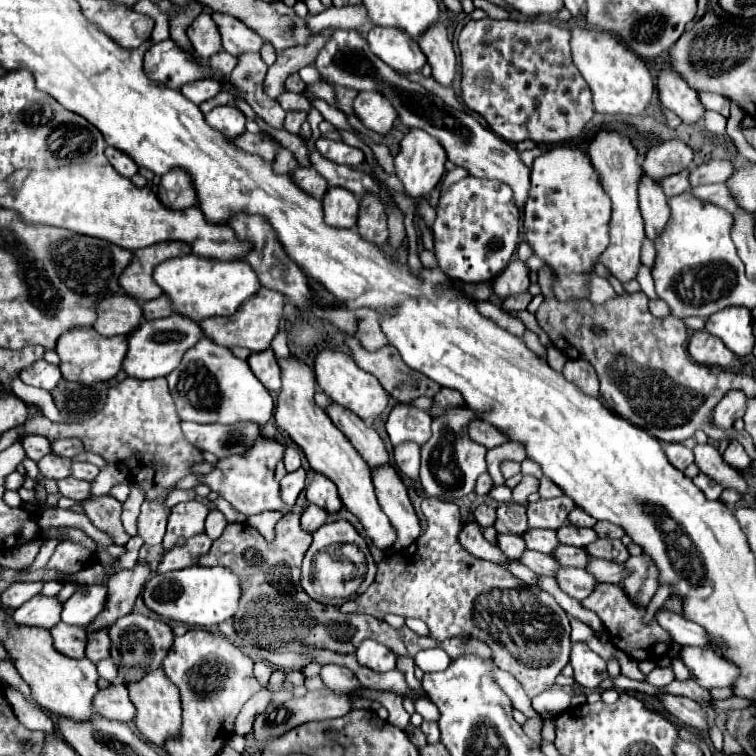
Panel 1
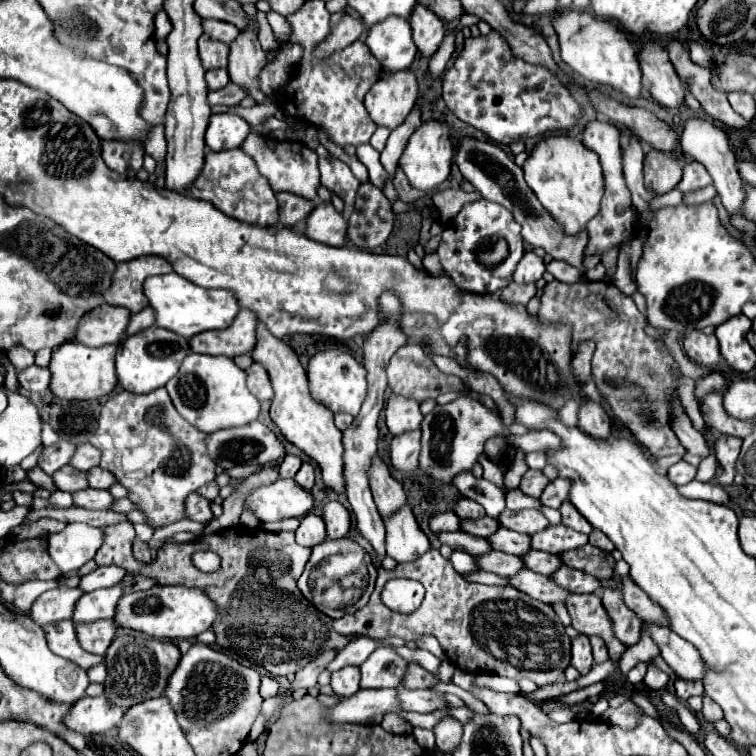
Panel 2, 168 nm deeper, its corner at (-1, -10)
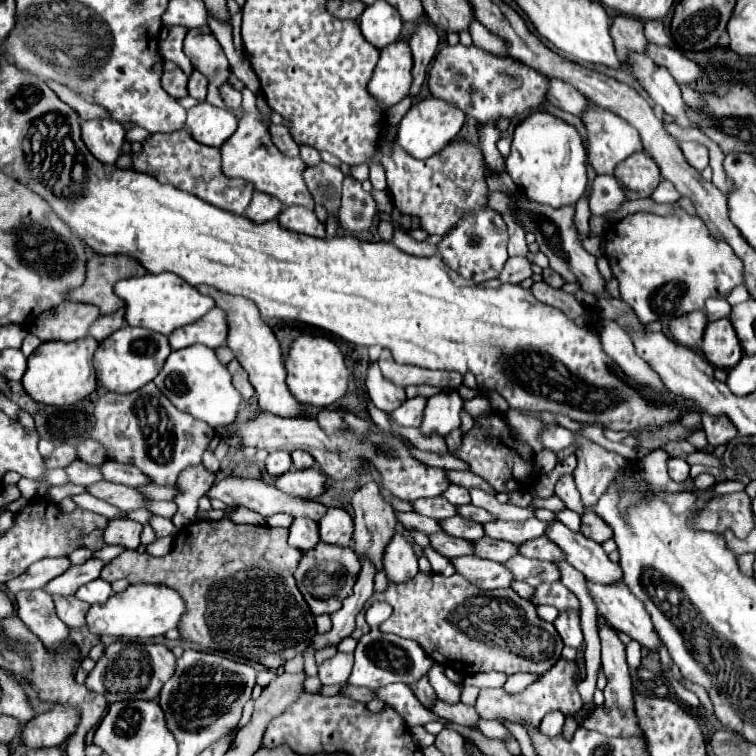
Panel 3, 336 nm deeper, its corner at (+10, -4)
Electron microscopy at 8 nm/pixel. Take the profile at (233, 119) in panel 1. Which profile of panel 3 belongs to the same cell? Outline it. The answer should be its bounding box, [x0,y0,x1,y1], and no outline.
[185,101,237,147]

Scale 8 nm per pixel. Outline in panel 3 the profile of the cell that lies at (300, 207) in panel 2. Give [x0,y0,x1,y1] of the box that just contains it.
[247,191,283,223]

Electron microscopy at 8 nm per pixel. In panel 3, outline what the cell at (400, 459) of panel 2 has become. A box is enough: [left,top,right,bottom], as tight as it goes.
[391,397,425,427]

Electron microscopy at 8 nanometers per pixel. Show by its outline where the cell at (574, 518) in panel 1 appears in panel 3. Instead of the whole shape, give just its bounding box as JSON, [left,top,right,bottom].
[555,475,585,515]

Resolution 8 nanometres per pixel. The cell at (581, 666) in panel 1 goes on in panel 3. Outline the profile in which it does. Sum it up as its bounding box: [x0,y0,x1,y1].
[553,613,583,649]

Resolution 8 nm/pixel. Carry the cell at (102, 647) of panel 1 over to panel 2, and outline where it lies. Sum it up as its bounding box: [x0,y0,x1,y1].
[76,619,118,655]

